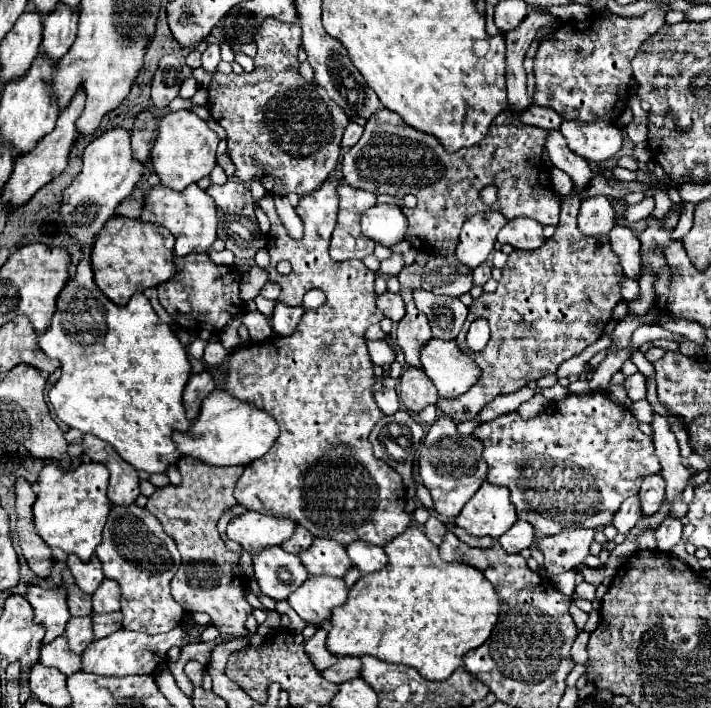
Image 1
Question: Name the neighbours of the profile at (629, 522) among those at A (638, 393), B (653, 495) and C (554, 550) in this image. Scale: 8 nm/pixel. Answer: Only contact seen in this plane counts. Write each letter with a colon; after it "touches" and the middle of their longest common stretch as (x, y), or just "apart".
A: apart
B: touches (641, 505)
C: apart

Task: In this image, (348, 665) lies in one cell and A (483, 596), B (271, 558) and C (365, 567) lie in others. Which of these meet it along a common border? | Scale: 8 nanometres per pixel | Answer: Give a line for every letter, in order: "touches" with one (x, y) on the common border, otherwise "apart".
A: touches (349, 655)
B: apart
C: apart

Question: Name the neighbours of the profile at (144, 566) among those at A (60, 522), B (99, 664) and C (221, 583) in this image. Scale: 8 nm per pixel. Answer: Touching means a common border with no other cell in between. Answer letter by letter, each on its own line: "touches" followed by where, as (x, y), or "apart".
A: touches (102, 530)
B: touches (150, 633)
C: touches (178, 552)

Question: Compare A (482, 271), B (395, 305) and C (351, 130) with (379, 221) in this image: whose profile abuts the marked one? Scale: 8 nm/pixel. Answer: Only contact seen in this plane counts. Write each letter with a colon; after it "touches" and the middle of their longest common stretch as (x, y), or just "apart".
A: apart
B: apart
C: apart

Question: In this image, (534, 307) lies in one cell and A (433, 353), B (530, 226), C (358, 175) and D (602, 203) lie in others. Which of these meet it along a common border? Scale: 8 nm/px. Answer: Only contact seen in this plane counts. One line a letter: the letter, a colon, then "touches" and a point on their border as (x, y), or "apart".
A: touches (470, 385)
B: touches (530, 249)
C: touches (559, 212)
D: touches (578, 227)

